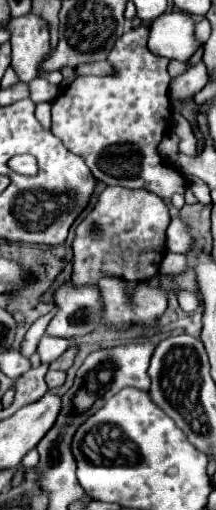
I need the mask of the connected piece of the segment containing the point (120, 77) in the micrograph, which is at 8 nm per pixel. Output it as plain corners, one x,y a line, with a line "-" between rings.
149,26
127,30
107,62
115,68
113,76
77,76
73,84
53,102
53,134
73,154
79,154
95,178
107,186
143,188
163,200
175,192
185,194
187,178
159,156
159,142
171,126
171,100
167,58
155,56
147,48

